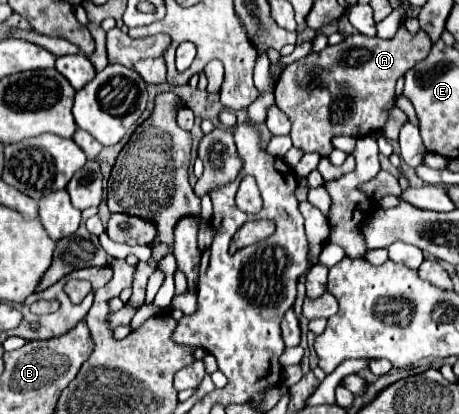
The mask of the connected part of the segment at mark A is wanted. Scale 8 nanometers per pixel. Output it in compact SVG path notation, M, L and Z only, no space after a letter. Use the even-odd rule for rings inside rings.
M401 26L399 32L389 40L369 38L357 32L335 46L327 46L317 54L309 54L303 60L287 64L279 84L275 86L275 102L277 102L277 108L281 108L293 124L291 126L293 146L303 152L317 152L321 156L327 156L333 152L335 136L363 138L377 130L383 130L383 126L389 120L389 112L395 108L397 80L409 68L413 68L419 60L425 60L429 50L431 50L431 40L425 36L425 32L419 32L413 36L407 32L405 26Z

